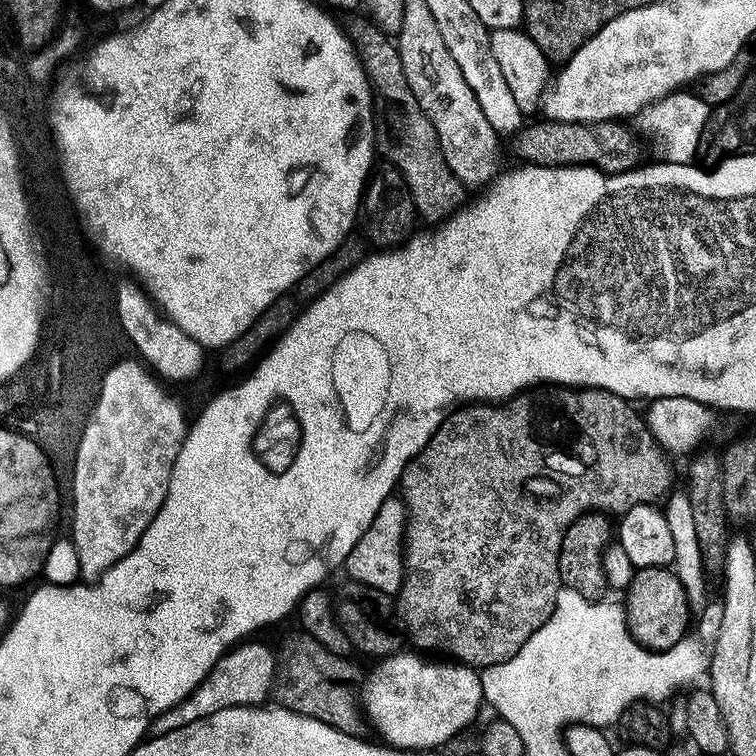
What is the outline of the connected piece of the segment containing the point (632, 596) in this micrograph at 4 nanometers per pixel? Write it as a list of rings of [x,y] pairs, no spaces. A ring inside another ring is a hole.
[[[671,567],[637,568],[623,596],[622,607],[630,634],[644,648],[649,648],[651,652],[664,652],[689,635],[690,607],[682,583]]]

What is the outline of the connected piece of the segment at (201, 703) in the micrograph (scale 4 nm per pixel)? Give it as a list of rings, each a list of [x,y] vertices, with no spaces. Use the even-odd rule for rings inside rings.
[[[241,642],[225,652],[208,671],[208,677],[185,700],[153,720],[151,735],[161,736],[170,730],[178,730],[178,726],[190,726],[190,722],[198,722],[198,718],[206,718],[218,710],[263,705],[269,699],[272,681],[276,678],[277,653],[273,649],[271,652],[264,644],[248,643],[252,642]]]

